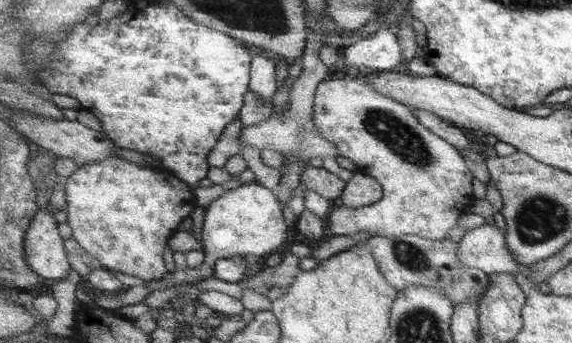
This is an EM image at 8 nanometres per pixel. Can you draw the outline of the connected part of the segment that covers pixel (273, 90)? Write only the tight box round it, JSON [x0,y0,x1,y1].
[251,51,278,102]

